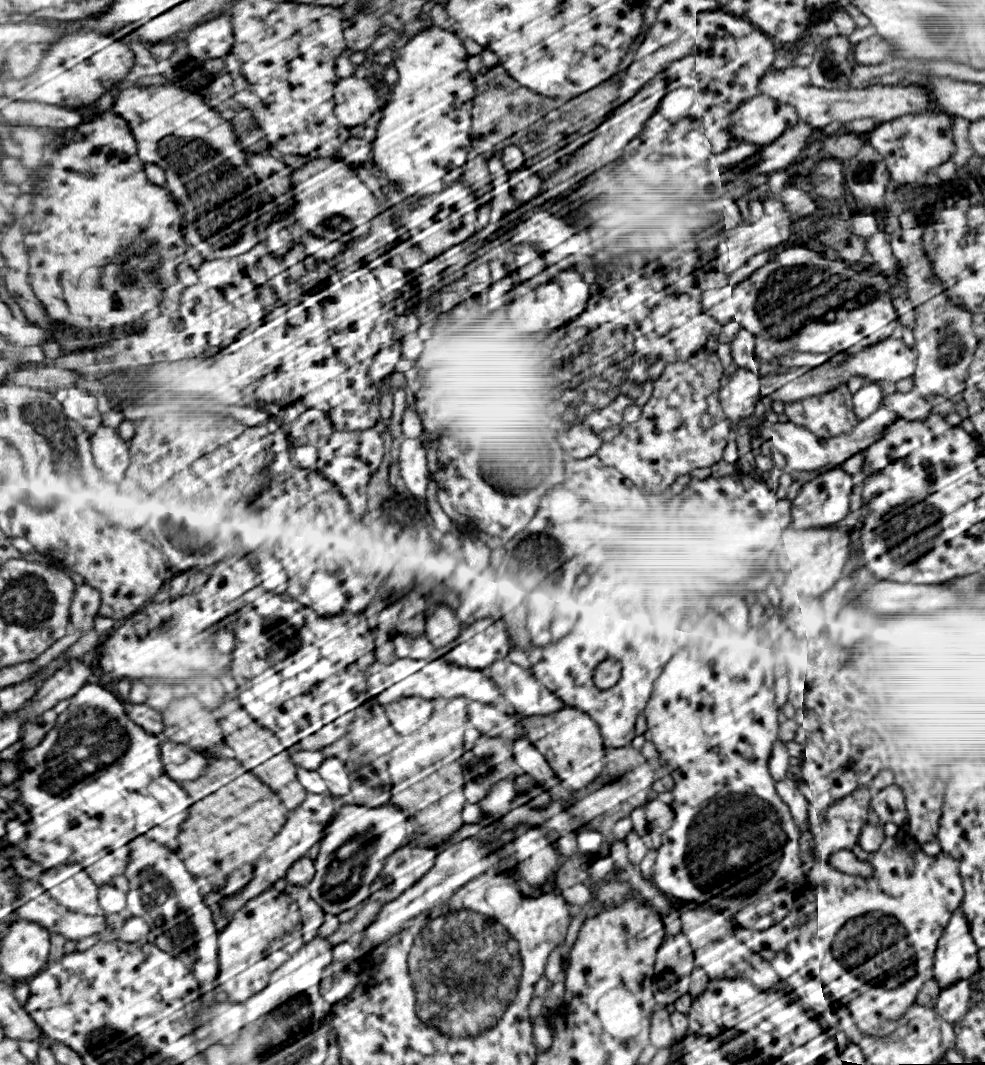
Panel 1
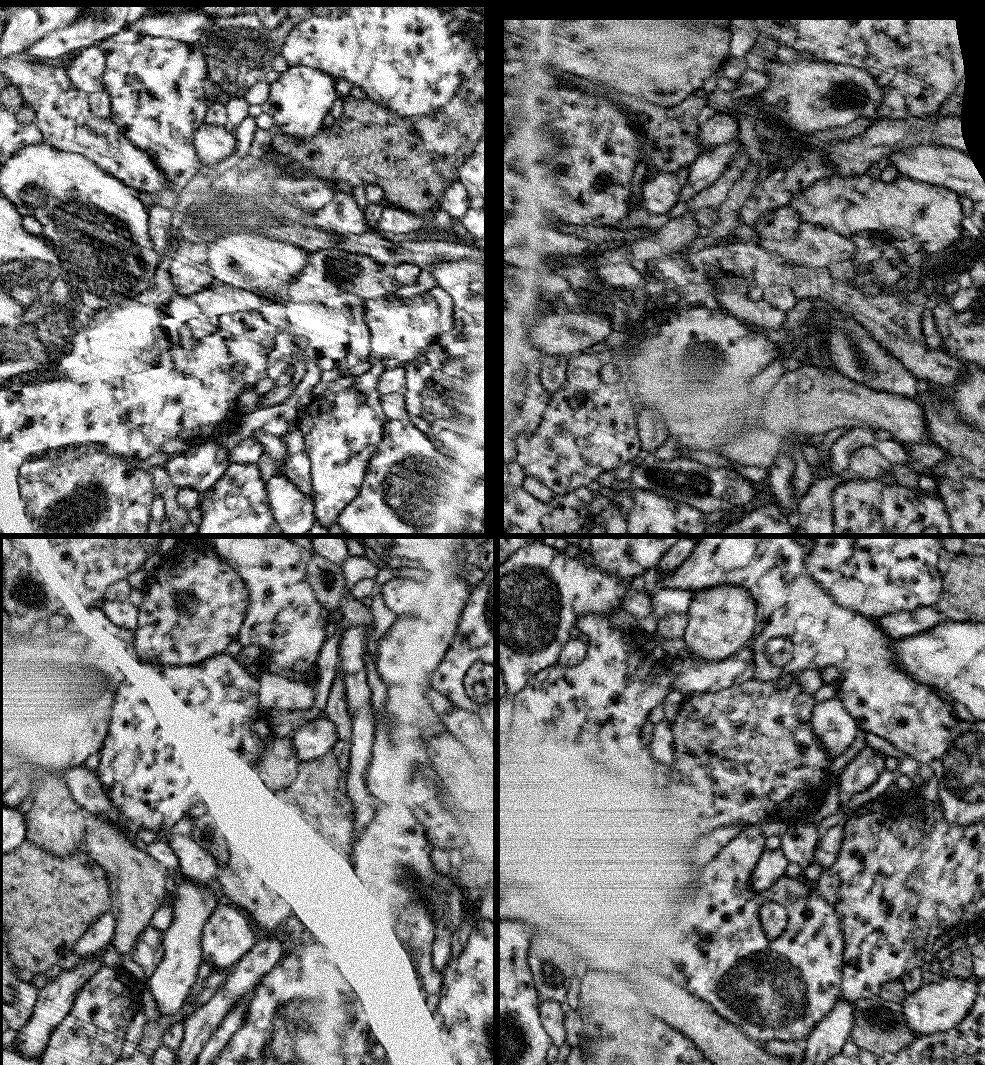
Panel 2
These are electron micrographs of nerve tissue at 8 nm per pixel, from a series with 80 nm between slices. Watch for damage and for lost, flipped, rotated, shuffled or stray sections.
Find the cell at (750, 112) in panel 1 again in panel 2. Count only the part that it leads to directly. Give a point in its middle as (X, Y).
(659, 193)

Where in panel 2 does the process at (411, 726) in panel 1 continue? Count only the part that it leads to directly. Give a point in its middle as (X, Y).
(314, 740)

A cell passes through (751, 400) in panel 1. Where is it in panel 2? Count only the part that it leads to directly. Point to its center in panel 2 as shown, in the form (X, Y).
(652, 432)

